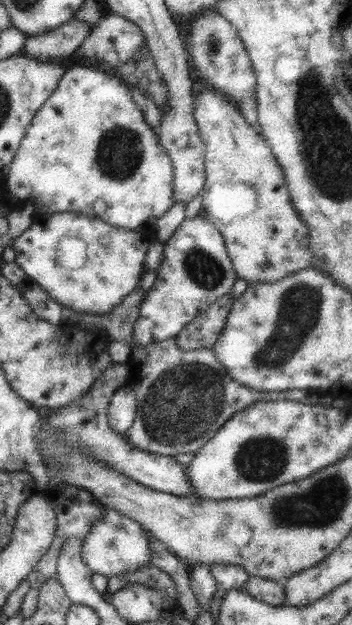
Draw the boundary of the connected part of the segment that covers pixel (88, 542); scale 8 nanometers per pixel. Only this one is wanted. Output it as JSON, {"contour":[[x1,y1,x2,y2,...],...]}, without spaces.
{"contour":[[105,507,104,516,94,522,91,532,81,542,81,557,93,574,102,574,108,578,123,575,128,571,139,571,140,567,149,567,153,557,153,546,149,543,152,538,148,530,134,520]]}

